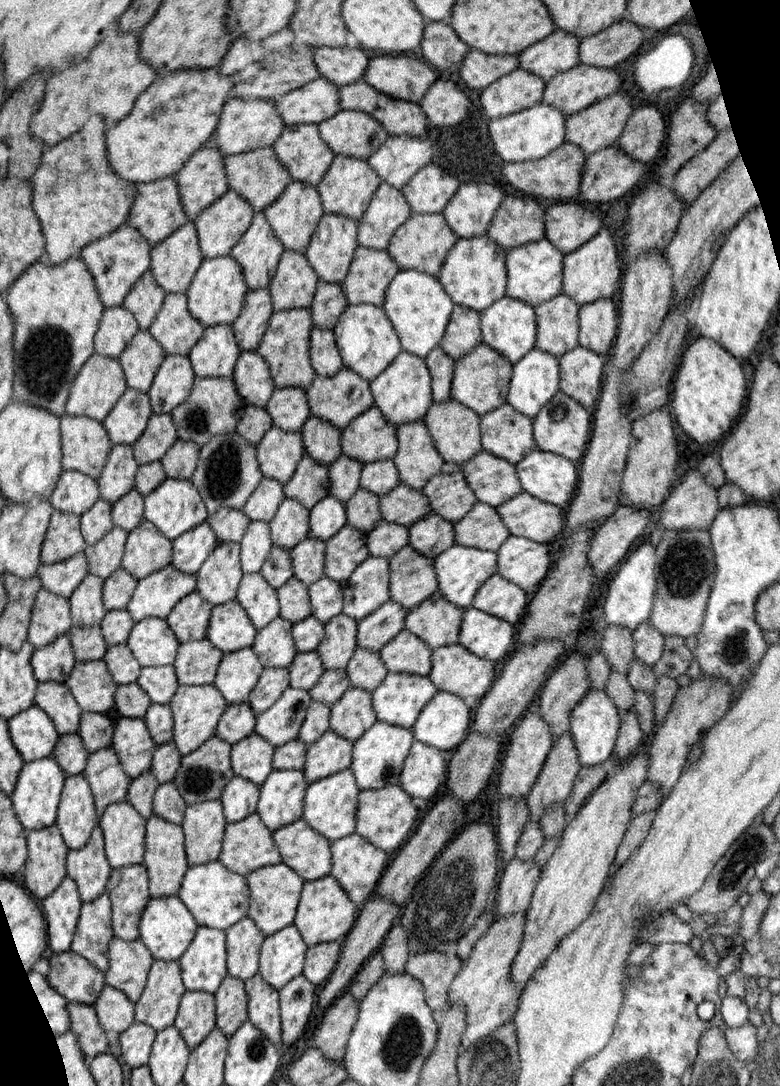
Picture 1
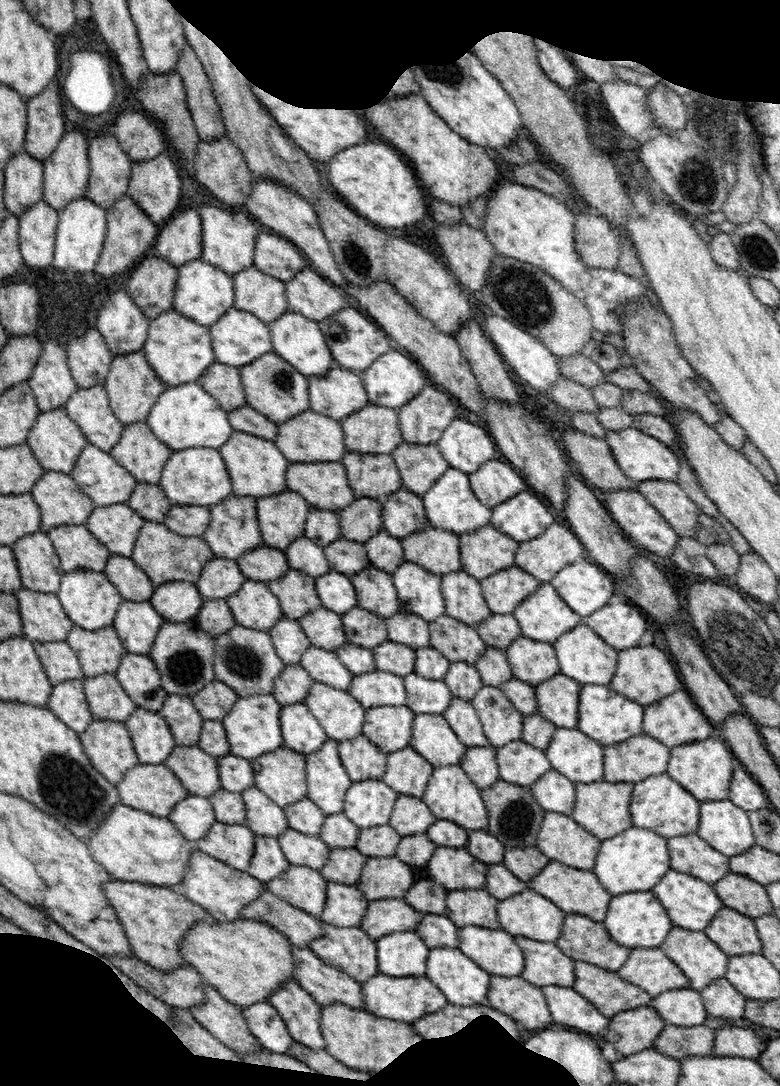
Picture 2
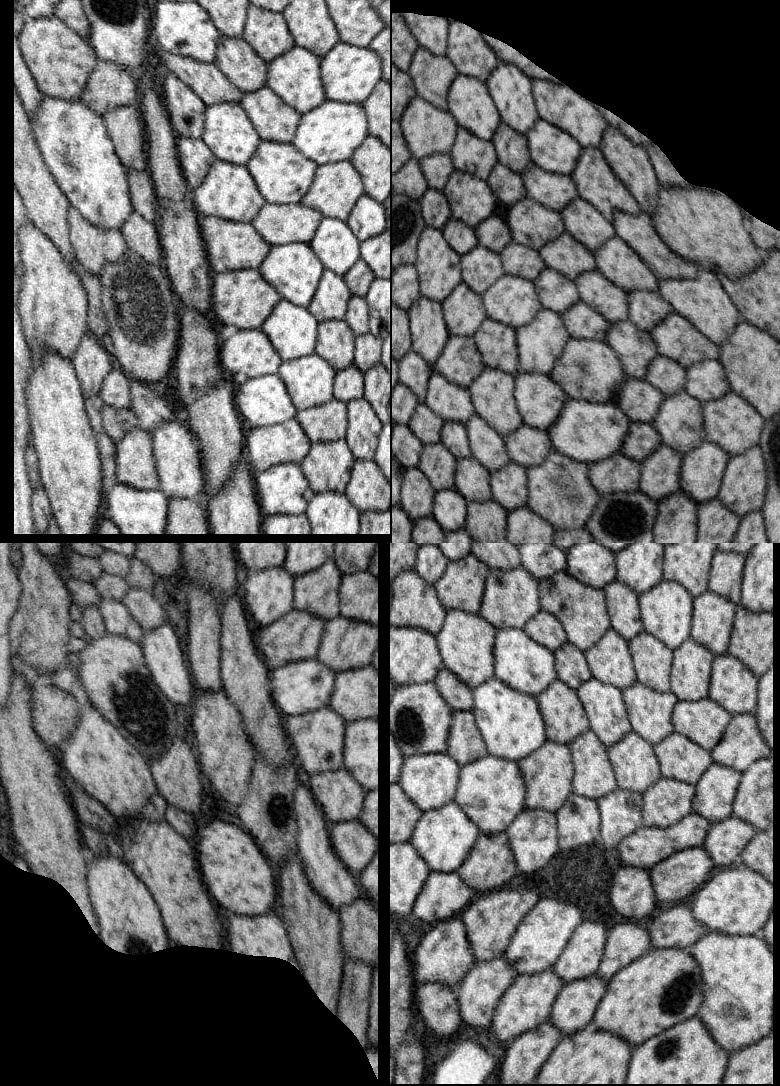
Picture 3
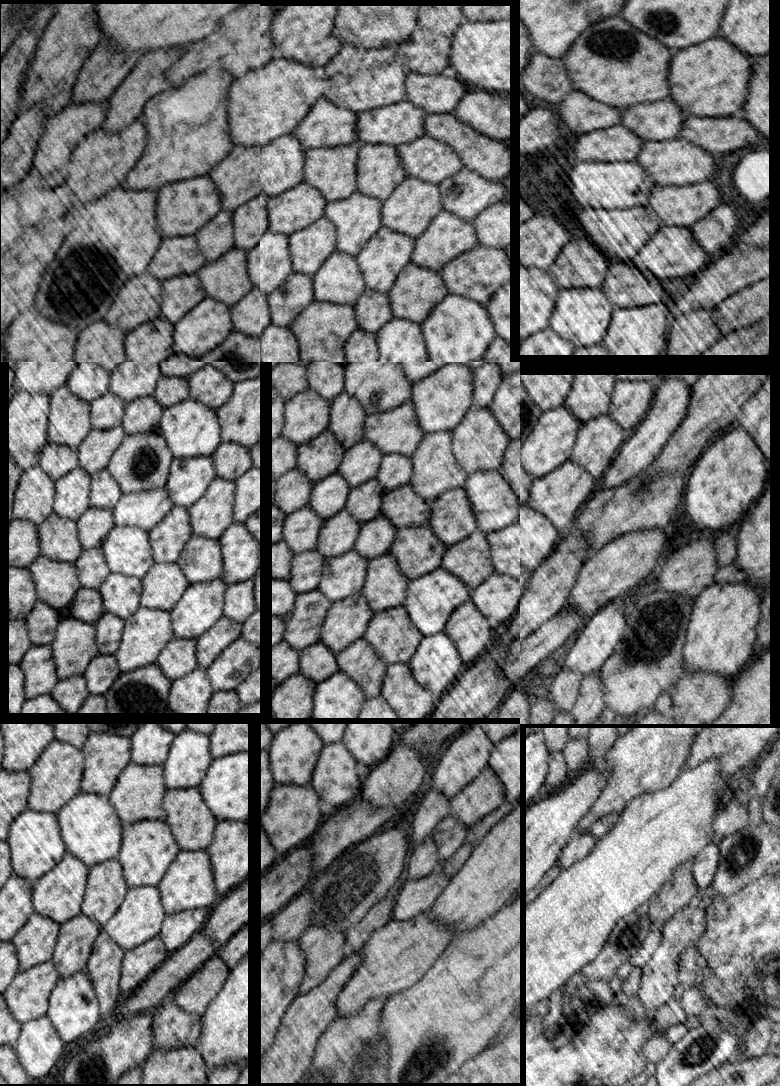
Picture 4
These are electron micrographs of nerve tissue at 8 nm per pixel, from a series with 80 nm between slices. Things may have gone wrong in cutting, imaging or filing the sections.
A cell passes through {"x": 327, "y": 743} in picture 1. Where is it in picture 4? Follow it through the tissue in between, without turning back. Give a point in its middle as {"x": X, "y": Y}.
{"x": 235, "y": 732}

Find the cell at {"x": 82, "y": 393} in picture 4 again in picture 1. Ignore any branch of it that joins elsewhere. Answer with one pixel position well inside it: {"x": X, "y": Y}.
{"x": 75, "y": 492}

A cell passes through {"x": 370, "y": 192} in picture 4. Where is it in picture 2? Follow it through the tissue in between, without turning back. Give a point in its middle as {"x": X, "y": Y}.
{"x": 13, "y": 469}

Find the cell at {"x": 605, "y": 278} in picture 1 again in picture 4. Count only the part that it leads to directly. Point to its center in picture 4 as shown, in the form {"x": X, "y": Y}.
{"x": 635, "y": 335}

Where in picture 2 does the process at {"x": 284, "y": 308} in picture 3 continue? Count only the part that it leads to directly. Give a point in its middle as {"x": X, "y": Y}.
{"x": 584, "y": 657}

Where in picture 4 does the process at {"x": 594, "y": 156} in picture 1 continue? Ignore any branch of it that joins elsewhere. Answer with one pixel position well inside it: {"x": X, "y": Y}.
{"x": 672, "y": 254}

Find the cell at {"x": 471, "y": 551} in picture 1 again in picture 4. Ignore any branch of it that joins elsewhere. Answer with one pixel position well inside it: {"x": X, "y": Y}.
{"x": 430, "y": 600}

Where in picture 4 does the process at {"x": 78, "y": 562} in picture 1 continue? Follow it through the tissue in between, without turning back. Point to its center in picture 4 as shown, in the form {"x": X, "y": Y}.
{"x": 57, "y": 461}

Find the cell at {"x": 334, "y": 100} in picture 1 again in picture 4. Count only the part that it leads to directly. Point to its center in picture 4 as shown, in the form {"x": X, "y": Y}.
{"x": 394, "y": 125}

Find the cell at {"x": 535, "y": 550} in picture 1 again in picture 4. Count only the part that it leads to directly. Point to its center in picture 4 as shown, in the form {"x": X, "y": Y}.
{"x": 497, "y": 598}

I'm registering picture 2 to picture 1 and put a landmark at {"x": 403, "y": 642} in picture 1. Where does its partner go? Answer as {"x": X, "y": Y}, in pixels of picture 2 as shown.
{"x": 491, "y": 581}

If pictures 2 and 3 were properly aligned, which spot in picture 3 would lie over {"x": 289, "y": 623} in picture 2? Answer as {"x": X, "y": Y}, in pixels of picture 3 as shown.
{"x": 501, "y": 509}

